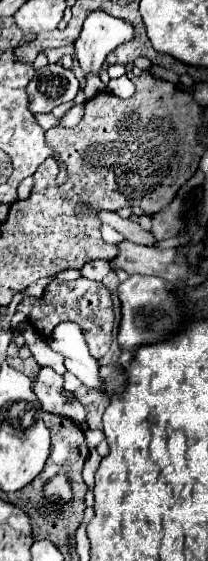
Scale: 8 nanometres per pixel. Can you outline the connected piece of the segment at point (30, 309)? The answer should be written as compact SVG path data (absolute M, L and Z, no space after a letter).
M79 278L75 282L59 282L53 280L41 298L27 296L17 310L27 314L35 332L43 338L49 338L59 322L75 322L83 330L83 336L89 344L89 350L95 358L103 358L111 346L111 330L113 330L113 310L111 310L111 294L101 282L91 282L87 278Z

